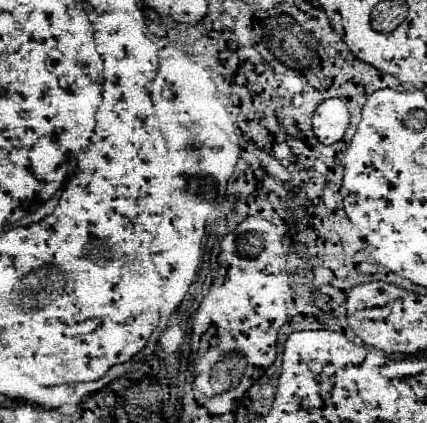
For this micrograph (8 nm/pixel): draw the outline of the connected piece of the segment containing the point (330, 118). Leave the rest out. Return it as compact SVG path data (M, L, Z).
M329 98L317 106L313 116L313 132L321 144L335 144L343 140L349 126L349 112L341 98Z

